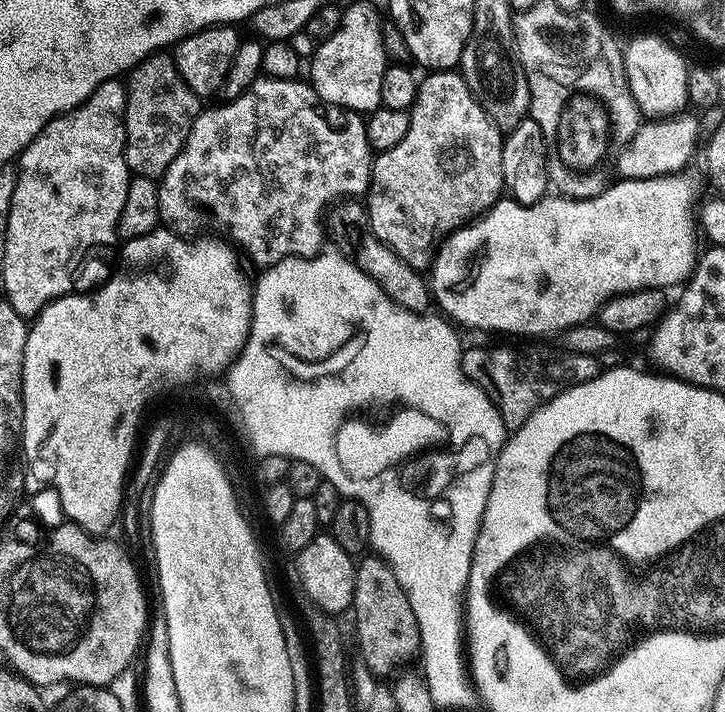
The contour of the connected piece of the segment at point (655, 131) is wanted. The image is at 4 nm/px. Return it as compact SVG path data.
M677 114L637 127L634 138L614 157L616 176L625 180L649 180L655 176L681 173L696 150L696 138L701 137L700 122L692 114Z

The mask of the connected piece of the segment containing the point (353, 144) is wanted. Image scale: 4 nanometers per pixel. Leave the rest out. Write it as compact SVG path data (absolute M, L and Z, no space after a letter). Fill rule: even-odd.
M258 78L238 98L217 103L217 108L205 107L201 111L190 126L190 134L186 138L182 150L174 158L174 162L170 162L170 166L158 180L157 200L160 207L160 220L171 231L185 238L192 238L197 234L204 233L223 234L233 245L239 246L241 249L244 247L248 251L249 258L254 263L260 264L259 266L277 264L279 260L284 260L288 256L314 256L321 251L323 244L320 243L326 240L326 224L322 219L326 209L339 198L360 198L367 193L368 183L372 181L374 153L366 142L365 117L358 112L349 112L347 108L325 104L320 99L320 95L313 90L311 83L304 81L303 84L302 81L303 79L300 78L295 80Z

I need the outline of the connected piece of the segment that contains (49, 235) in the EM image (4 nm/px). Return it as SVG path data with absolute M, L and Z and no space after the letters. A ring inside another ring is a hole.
M119 79L107 80L78 105L54 119L25 146L18 157L18 175L14 186L14 198L10 202L8 229L6 230L6 254L4 264L4 292L7 303L15 304L21 313L35 313L55 297L65 295L64 271L71 256L80 256L80 248L92 244L92 240L105 240L117 234L117 224L126 204L130 173L124 157L124 93L125 85ZM72 164L84 164L85 172L79 172ZM51 252L57 252L61 260L48 260Z

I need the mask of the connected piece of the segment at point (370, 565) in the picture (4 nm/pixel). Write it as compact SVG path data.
M375 554L365 555L356 564L354 598L350 612L351 615L356 615L356 640L360 643L361 656L359 659L376 678L407 669L407 664L415 656L417 659L421 655L420 631L414 618L414 610L410 610L410 598L406 590L402 590L398 578L394 578L394 570Z

